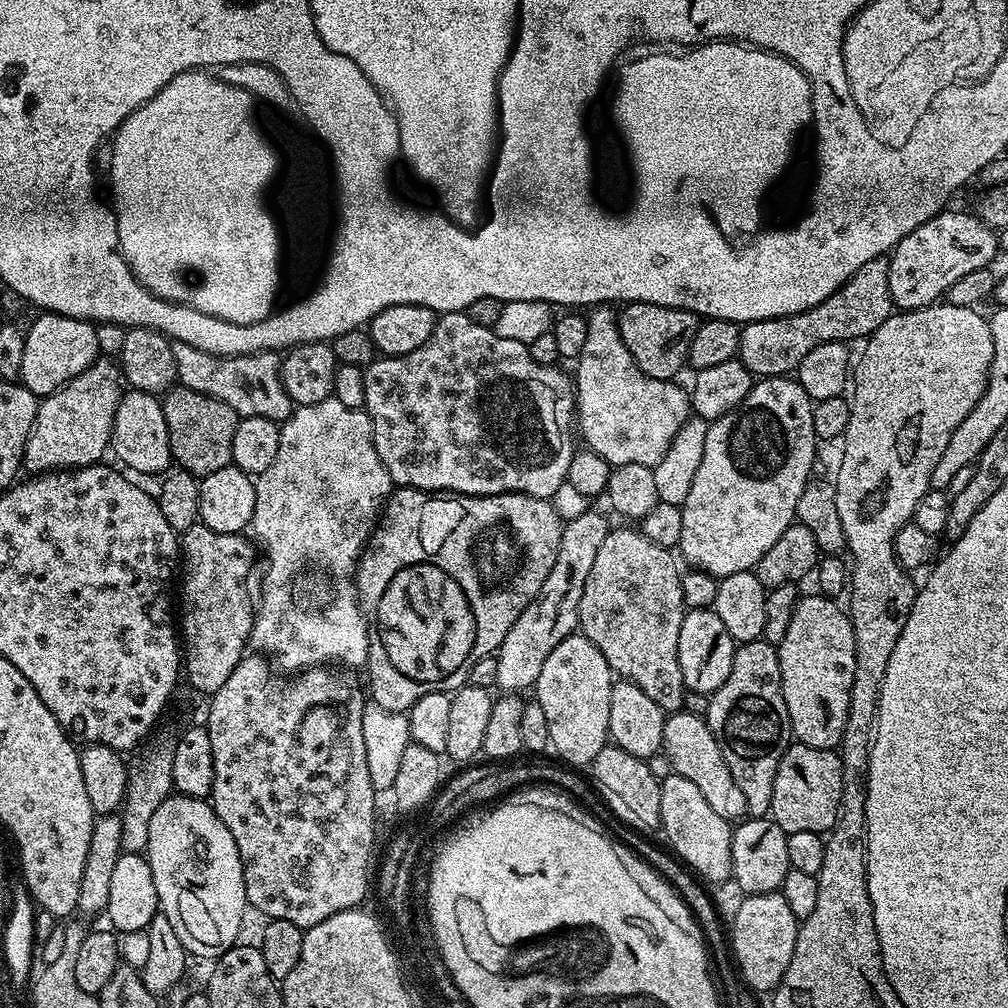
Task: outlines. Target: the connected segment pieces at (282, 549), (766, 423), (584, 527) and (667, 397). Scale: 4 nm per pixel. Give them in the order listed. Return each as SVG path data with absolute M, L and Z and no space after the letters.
M335 398L314 402L313 404L299 405L293 411L292 417L280 424L278 454L274 454L274 462L270 462L270 466L266 466L263 474L255 477L254 483L256 485L256 497L254 498L254 514L252 515L250 532L258 541L258 548L262 553L262 563L258 568L258 576L260 572L260 593L255 593L254 596L252 633L248 636L248 644L251 651L265 658L270 658L271 663L277 669L279 669L278 667L285 668L288 674L299 674L306 668L318 668L321 666L339 666L341 669L363 669L368 663L370 624L366 616L364 620L364 612L360 609L359 602L361 603L361 601L358 599L355 578L356 566L360 563L360 553L363 552L364 546L368 542L368 537L372 535L378 523L382 515L382 509L388 502L388 497L394 491L390 474L386 470L386 466L382 466L382 458L378 458L378 450L374 450L372 423L367 412L358 408L347 408L347 406Z
M765 376L753 383L750 394L738 408L722 418L711 421L702 450L702 462L682 505L682 534L679 555L689 569L708 576L721 577L751 572L756 564L782 538L782 533L796 520L798 498L810 483L812 463L816 460L818 439L814 432L814 401L796 378Z
M589 510L564 524L554 565L538 595L518 616L496 651L495 685L508 694L531 689L542 672L542 664L559 642L573 635L579 627L580 604L586 577L594 566L595 555L610 531L610 523L595 510Z
M596 306L587 313L586 343L582 354L574 361L574 387L578 411L578 432L584 435L587 447L595 456L600 456L611 467L618 465L646 465L654 468L670 450L672 439L690 419L690 396L676 385L675 379L650 378L636 365L626 342L622 342L617 313L608 306Z

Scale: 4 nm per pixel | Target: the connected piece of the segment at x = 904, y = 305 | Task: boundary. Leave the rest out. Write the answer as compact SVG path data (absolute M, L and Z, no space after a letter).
M945 210L940 212L930 222L922 222L918 230L910 230L902 242L898 242L888 256L888 273L890 274L890 298L897 309L929 308L937 303L947 293L958 278L970 274L979 268L987 268L996 256L997 233L989 228L979 216L968 212L952 212Z

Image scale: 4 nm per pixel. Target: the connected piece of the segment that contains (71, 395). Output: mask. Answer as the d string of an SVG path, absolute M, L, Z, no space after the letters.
M108 358L97 359L95 364L82 370L78 378L74 378L68 384L62 385L56 392L43 397L36 409L36 421L28 435L28 441L24 447L25 473L43 474L57 470L71 470L85 468L91 464L99 464L105 459L104 451L109 451L112 442L112 427L114 426L114 414L118 410L118 402L122 395L122 373L115 363Z

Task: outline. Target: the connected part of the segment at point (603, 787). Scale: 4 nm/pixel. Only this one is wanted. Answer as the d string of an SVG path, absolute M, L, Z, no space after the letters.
M605 746L598 750L598 758L592 760L590 771L592 771L591 783L607 811L613 812L620 821L641 834L652 834L652 831L660 828L662 818L660 781L650 774L647 760L634 754L626 754L626 750L621 748Z

